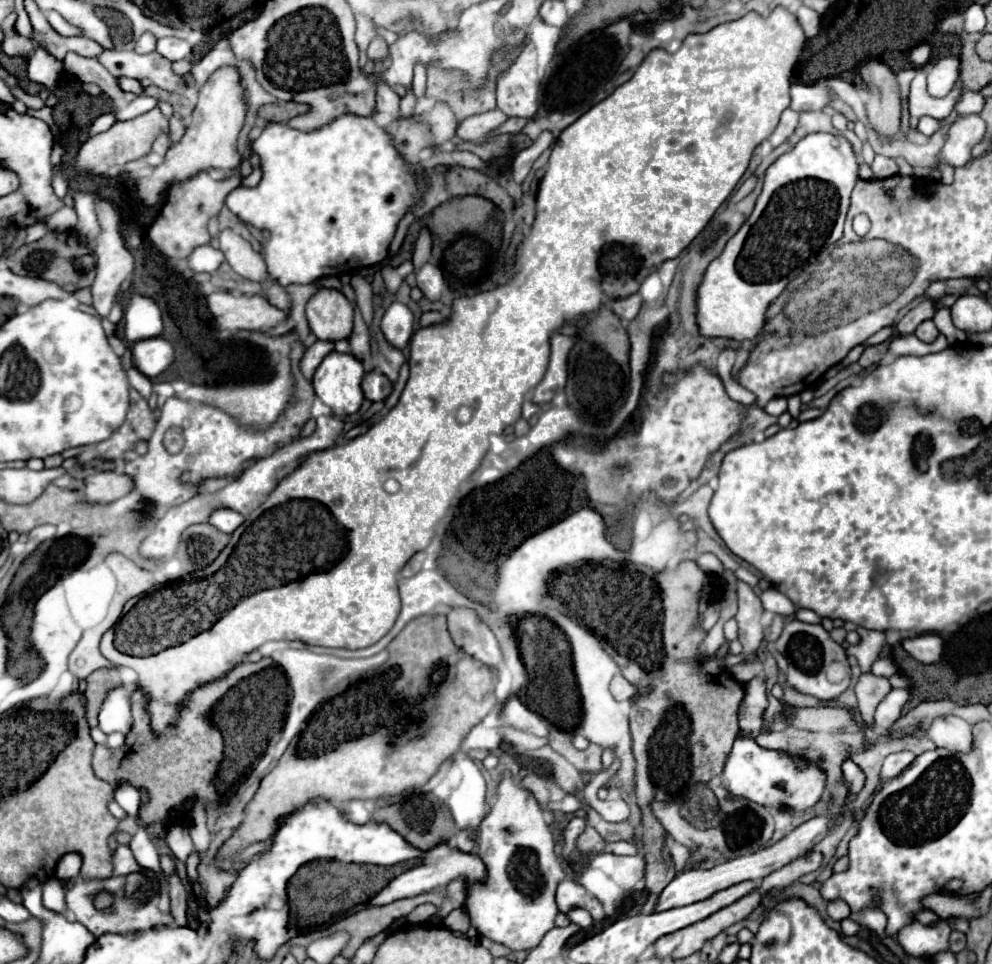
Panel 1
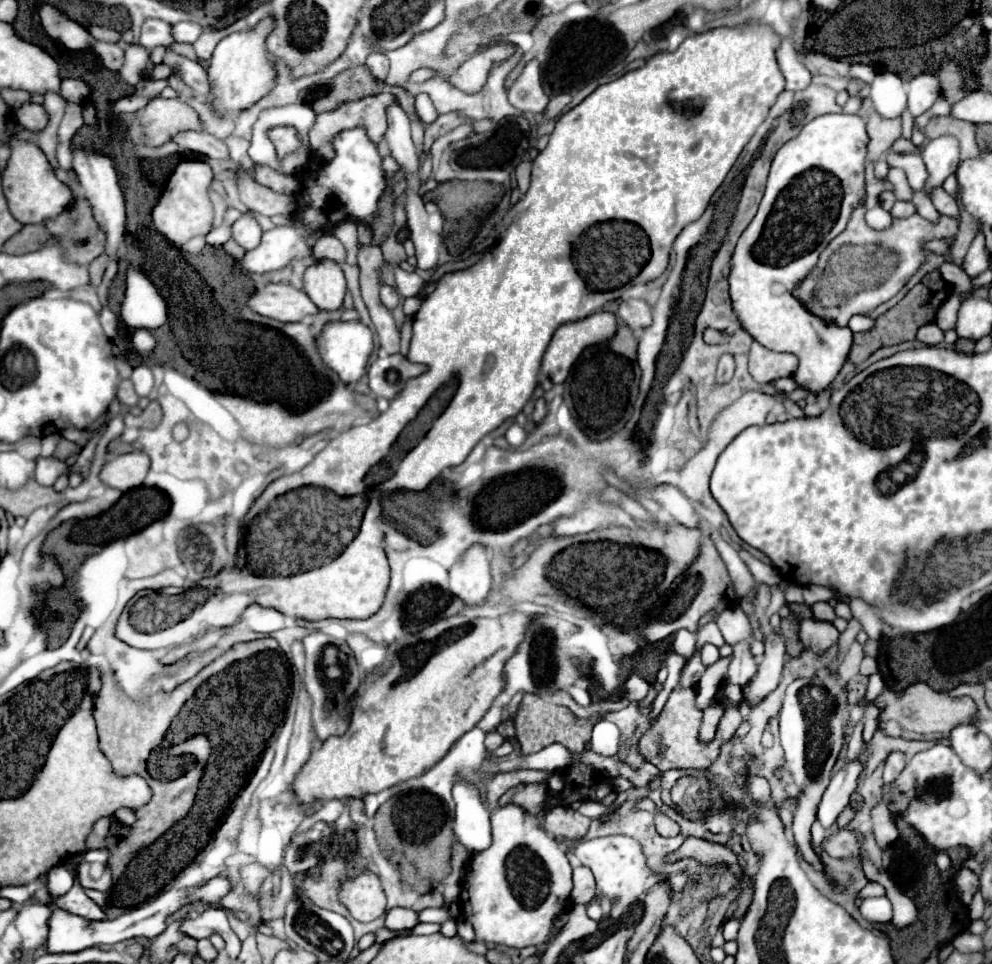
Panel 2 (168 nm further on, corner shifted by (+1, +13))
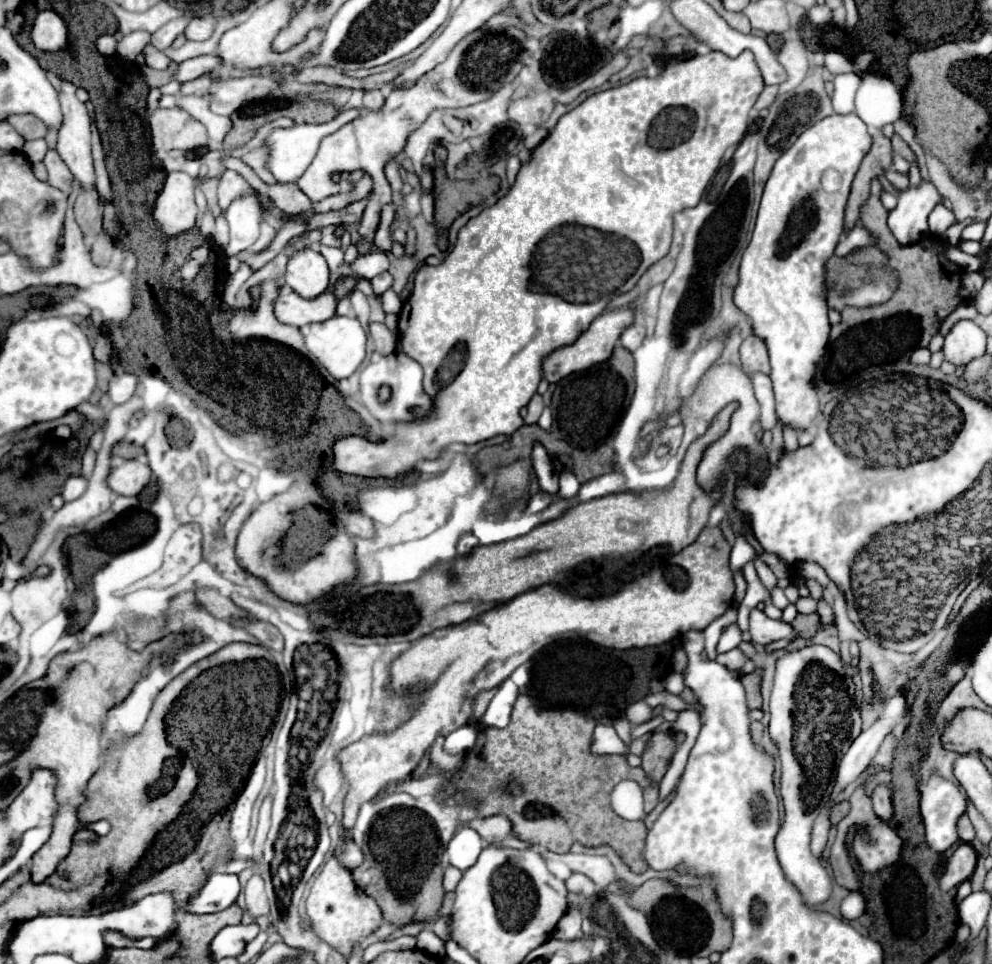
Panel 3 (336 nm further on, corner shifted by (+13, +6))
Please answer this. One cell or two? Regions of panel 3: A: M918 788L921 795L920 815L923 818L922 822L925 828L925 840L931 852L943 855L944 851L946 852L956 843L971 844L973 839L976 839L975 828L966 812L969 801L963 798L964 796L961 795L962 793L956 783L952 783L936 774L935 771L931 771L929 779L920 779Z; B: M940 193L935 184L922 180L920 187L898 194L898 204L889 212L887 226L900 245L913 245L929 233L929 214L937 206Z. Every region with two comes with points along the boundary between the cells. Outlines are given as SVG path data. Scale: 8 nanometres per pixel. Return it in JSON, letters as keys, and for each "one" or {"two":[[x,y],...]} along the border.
{"A":{"two":[[965,812],[957,819],[956,823],[956,830],[960,841]]},"B":"one"}

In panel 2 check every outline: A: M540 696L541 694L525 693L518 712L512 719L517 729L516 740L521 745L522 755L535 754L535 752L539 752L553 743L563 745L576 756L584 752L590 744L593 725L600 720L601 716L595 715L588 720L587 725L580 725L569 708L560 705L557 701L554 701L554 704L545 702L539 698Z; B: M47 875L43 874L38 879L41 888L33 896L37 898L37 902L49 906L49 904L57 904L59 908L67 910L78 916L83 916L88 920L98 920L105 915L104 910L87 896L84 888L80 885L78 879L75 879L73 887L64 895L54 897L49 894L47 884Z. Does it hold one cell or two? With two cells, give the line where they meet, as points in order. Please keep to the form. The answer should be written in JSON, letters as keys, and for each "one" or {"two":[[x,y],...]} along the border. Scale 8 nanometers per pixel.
{"A":"one","B":"one"}

